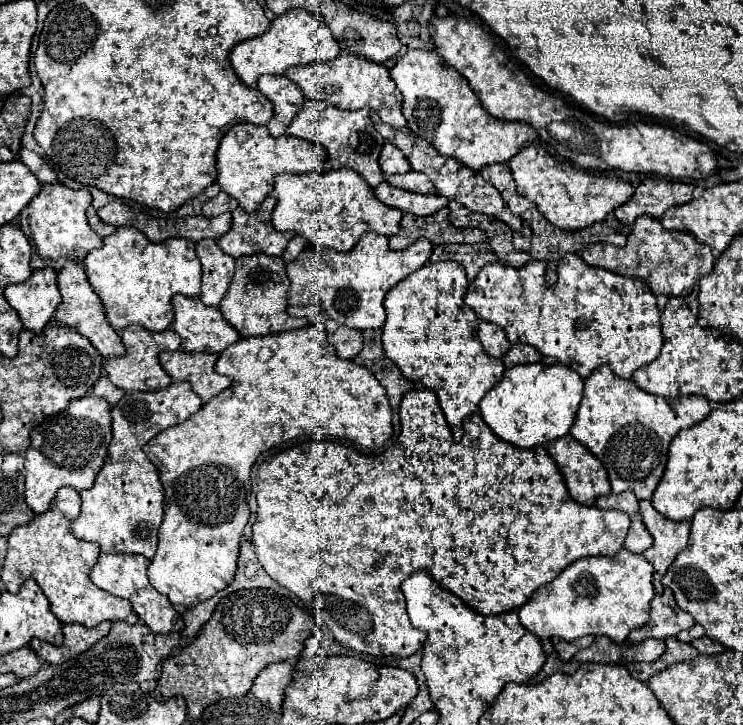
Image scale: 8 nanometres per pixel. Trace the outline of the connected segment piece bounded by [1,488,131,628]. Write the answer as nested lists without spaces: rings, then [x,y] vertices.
[[[61,488],[57,492],[55,504],[53,508],[49,508],[43,514],[37,514],[29,524],[23,524],[19,528],[15,528],[7,538],[9,538],[9,550],[7,550],[7,558],[1,570],[1,580],[7,586],[7,592],[15,594],[19,592],[21,582],[25,582],[27,578],[33,578],[39,588],[43,590],[43,594],[47,596],[47,600],[51,602],[51,610],[55,612],[55,616],[61,622],[75,622],[75,624],[83,624],[85,628],[95,628],[97,624],[105,622],[105,620],[125,620],[131,612],[131,602],[127,602],[125,598],[115,598],[113,594],[97,588],[91,580],[89,580],[89,572],[95,566],[97,558],[99,558],[99,544],[95,542],[85,542],[79,540],[75,536],[71,536],[71,522],[79,516],[81,512],[81,498],[79,492],[75,488]]]

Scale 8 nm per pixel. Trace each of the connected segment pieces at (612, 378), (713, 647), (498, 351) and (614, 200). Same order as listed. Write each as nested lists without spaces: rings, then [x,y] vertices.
[[[601,366],[593,370],[591,376],[585,380],[583,400],[577,410],[571,436],[579,444],[589,448],[605,464],[615,494],[623,490],[633,490],[639,500],[649,500],[663,476],[667,450],[675,434],[683,428],[699,424],[709,416],[709,412],[709,400],[701,396],[653,396],[637,388],[633,380],[623,380],[615,376],[611,368]]]
[[[703,636],[703,638],[699,638],[699,640],[693,640],[691,644],[693,644],[701,654],[719,654],[719,652],[721,652],[721,644],[715,642],[715,640],[711,640],[711,638],[707,638],[707,636]]]
[[[481,322],[479,324],[479,340],[481,340],[483,348],[487,350],[487,354],[495,356],[495,358],[505,356],[509,352],[509,348],[511,348],[511,342],[507,340],[505,332],[495,324]]]
[[[537,146],[523,148],[517,156],[509,160],[509,168],[517,182],[517,192],[531,200],[551,224],[569,232],[601,222],[609,212],[625,204],[635,192],[629,182],[617,176],[597,176],[573,164],[557,162],[553,156]]]

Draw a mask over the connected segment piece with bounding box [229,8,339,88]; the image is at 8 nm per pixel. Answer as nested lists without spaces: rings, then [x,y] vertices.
[[[305,8],[289,10],[287,14],[277,16],[269,30],[261,36],[249,38],[239,42],[231,54],[231,66],[235,74],[251,88],[257,86],[257,78],[263,74],[283,74],[285,68],[295,64],[313,64],[313,62],[329,62],[339,54],[339,44],[335,42],[333,34],[329,32],[323,18],[315,12],[309,12]]]

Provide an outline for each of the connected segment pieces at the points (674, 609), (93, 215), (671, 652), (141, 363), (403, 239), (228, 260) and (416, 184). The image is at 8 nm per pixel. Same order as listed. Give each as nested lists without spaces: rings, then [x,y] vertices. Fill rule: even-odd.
[[[665,588],[663,594],[655,596],[651,602],[651,616],[645,626],[629,634],[629,640],[635,644],[643,638],[667,638],[677,636],[681,630],[689,630],[695,624],[695,620],[683,612],[677,604],[673,594]]]
[[[91,206],[91,208],[89,208],[89,212],[87,212],[87,220],[89,220],[91,228],[93,228],[101,238],[105,238],[105,236],[109,236],[109,234],[113,234],[113,232],[115,232],[115,226],[105,224],[105,222],[97,216],[97,212],[95,212],[95,208],[93,208],[93,206]]]
[[[667,638],[667,640],[665,640],[665,646],[667,646],[667,648],[665,648],[663,656],[661,656],[659,660],[651,662],[653,672],[661,672],[661,670],[665,670],[667,666],[671,666],[671,664],[675,664],[675,662],[693,660],[693,658],[699,654],[691,644],[683,644],[683,642],[679,642],[677,638]]]
[[[129,326],[127,330],[123,330],[121,340],[125,346],[125,354],[111,356],[111,358],[107,358],[107,364],[105,364],[107,376],[117,388],[133,390],[133,392],[147,392],[147,390],[161,390],[173,382],[171,376],[161,368],[159,354],[163,350],[181,348],[181,338],[177,332],[173,332],[173,330],[151,332],[151,330],[145,330],[143,326]]]
[[[447,206],[425,218],[419,218],[415,214],[405,214],[401,220],[401,230],[399,234],[389,238],[389,246],[393,250],[403,250],[419,238],[431,240],[433,244],[453,244],[453,242],[477,244],[479,240],[487,240],[487,236],[483,236],[483,232],[479,230],[455,228],[449,222]]]
[[[213,238],[197,242],[197,256],[203,266],[203,286],[199,298],[207,306],[219,306],[235,274],[235,258],[225,254]]]
[[[413,170],[407,172],[407,174],[403,174],[403,176],[389,176],[389,178],[385,178],[385,180],[387,180],[391,186],[403,188],[403,190],[421,192],[421,194],[439,194],[425,174],[419,174],[419,172],[413,172]]]

